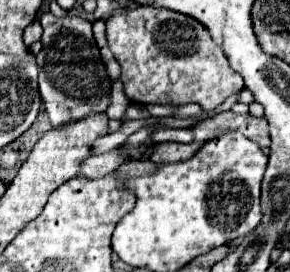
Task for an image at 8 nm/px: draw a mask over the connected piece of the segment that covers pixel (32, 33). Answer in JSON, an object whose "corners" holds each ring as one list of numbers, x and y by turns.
{"corners":[[35,20,35,22,30,23,26,29,24,29,24,43,30,47,34,41,39,41,42,35,43,29,40,23]]}

